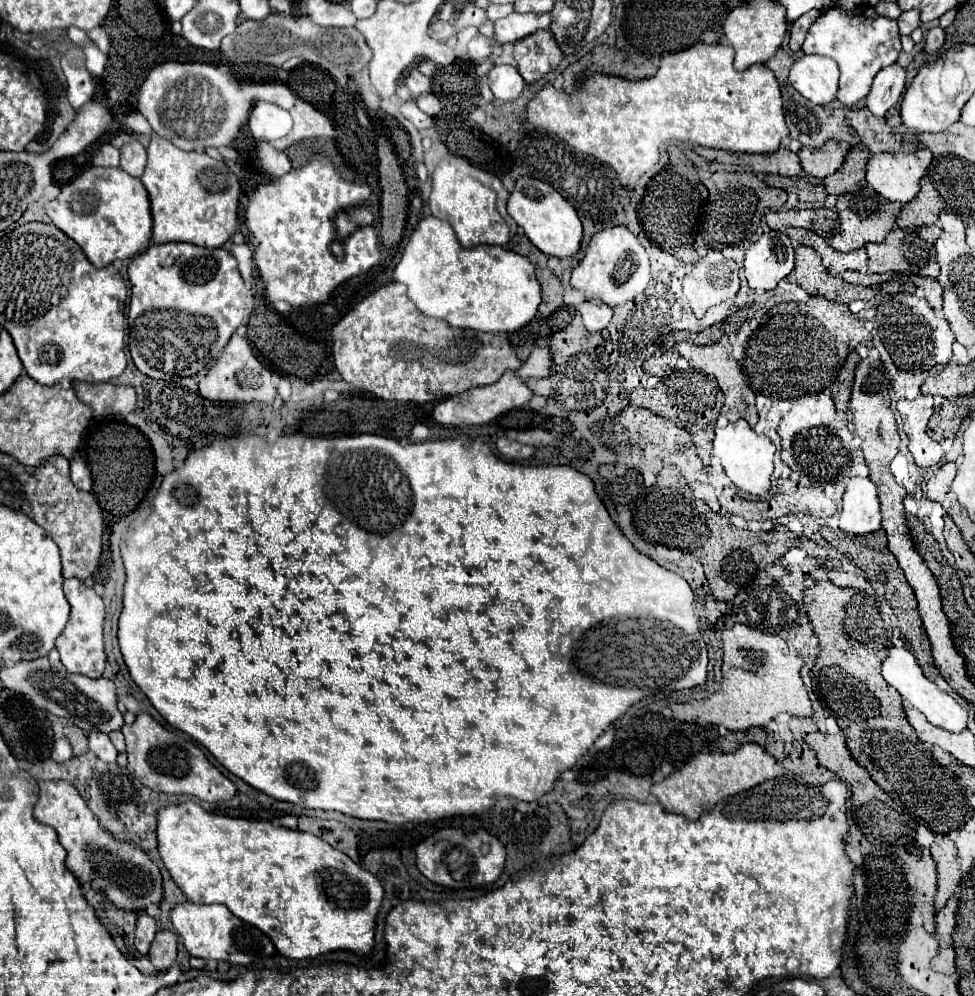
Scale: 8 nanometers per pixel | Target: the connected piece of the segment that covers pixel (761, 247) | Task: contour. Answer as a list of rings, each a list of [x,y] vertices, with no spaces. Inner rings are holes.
[[[769,231],[761,235],[745,251],[745,277],[751,289],[773,289],[791,271],[793,245],[783,231]]]

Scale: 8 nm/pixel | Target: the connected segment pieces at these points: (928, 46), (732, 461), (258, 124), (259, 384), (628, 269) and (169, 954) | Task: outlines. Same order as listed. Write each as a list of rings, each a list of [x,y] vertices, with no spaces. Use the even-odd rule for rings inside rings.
[[[933,27],[933,29],[927,33],[927,37],[925,37],[925,43],[923,43],[923,53],[933,53],[933,51],[941,49],[943,41],[945,41],[945,33],[943,33],[943,29]]]
[[[745,419],[729,423],[725,429],[717,429],[715,431],[713,455],[721,459],[727,477],[741,491],[747,491],[751,495],[765,495],[769,491],[769,487],[771,487],[771,473],[773,473],[775,445],[765,435],[757,435]]]
[[[255,101],[253,109],[249,113],[249,121],[247,127],[251,131],[251,137],[259,143],[259,141],[277,141],[283,139],[289,131],[291,131],[291,115],[267,101]]]
[[[233,335],[229,339],[229,343],[221,351],[217,363],[213,365],[213,369],[209,369],[205,379],[201,379],[199,391],[209,401],[263,401],[263,403],[273,403],[273,399],[277,395],[271,371],[263,363],[259,363],[259,359],[253,355],[251,343],[239,335]]]
[[[607,227],[593,235],[585,257],[571,273],[571,287],[581,289],[587,299],[601,299],[609,307],[615,307],[641,295],[647,289],[649,279],[649,259],[637,237],[627,227]]]
[[[159,931],[151,945],[149,961],[157,967],[157,971],[169,969],[177,959],[177,935],[173,931]]]

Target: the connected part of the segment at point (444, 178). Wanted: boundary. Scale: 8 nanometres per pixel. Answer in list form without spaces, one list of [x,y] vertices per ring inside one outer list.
[[[445,157],[433,173],[433,191],[429,197],[431,213],[437,219],[451,223],[461,247],[475,245],[507,245],[513,235],[513,225],[505,209],[509,191],[503,187],[501,179],[489,171],[483,171],[463,157]]]

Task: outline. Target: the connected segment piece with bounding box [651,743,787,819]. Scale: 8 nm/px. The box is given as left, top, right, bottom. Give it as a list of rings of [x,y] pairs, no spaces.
[[[747,743],[735,753],[697,753],[679,771],[673,771],[661,783],[655,783],[651,787],[651,793],[657,797],[657,801],[663,805],[665,811],[683,815],[687,819],[697,819],[701,817],[701,813],[713,809],[715,803],[719,803],[721,799],[785,773],[787,771],[779,767],[775,757],[769,755],[761,745]]]

